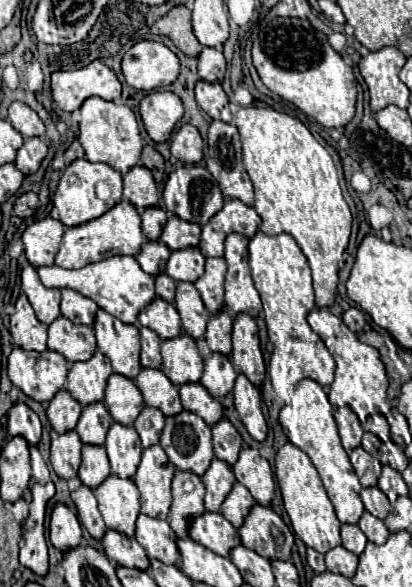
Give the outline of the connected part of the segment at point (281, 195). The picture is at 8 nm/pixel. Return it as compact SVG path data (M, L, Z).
M270 106L240 108L232 124L240 132L244 168L254 184L254 210L262 218L260 230L268 236L282 232L294 236L312 268L316 306L332 306L338 265L348 246L352 226L352 214L342 196L332 156L298 118L276 112Z

